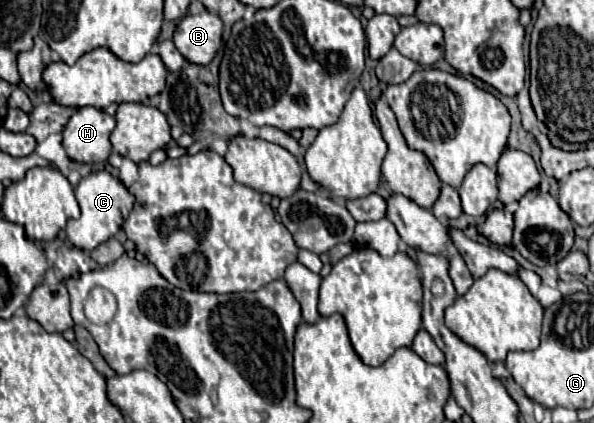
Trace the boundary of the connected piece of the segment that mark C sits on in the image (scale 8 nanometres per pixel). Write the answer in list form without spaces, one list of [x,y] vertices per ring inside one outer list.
[[[96,171],[84,177],[76,187],[76,199],[80,203],[82,215],[76,221],[74,219],[68,221],[66,235],[74,247],[86,249],[86,251],[96,249],[100,243],[106,243],[110,237],[114,237],[134,205],[134,195],[116,177],[112,177],[106,171]]]

